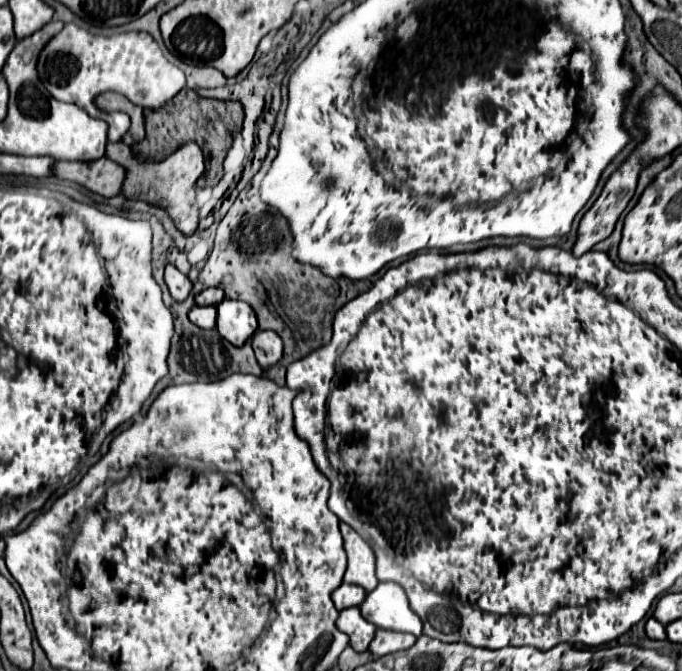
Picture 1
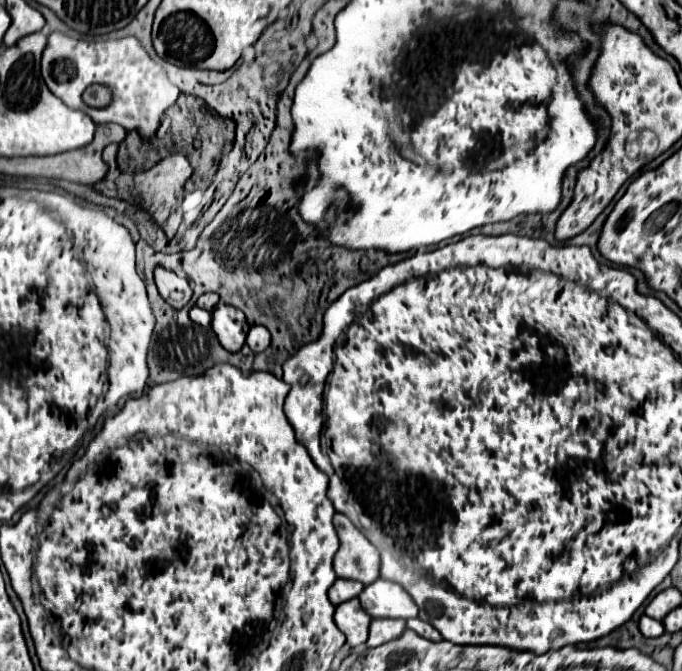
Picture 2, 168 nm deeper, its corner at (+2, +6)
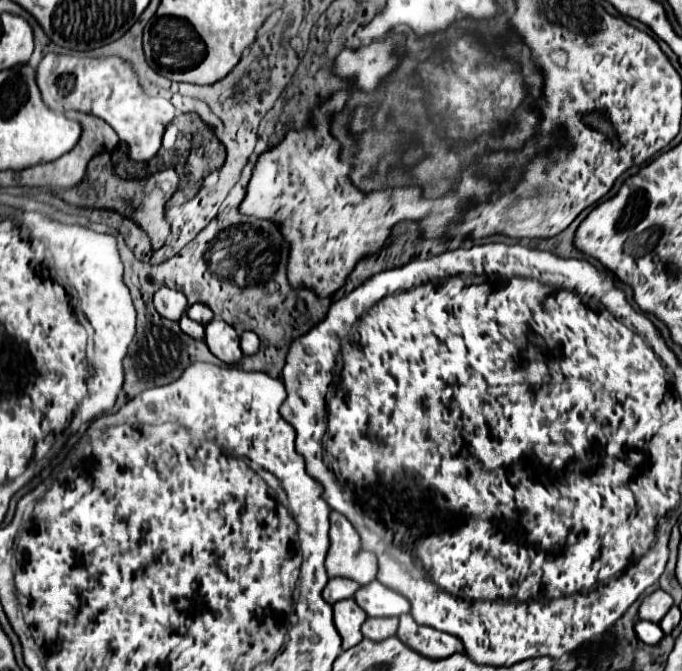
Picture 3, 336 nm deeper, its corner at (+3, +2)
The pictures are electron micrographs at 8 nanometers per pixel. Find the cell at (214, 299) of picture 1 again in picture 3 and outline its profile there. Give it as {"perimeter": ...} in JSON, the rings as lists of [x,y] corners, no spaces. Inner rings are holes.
{"perimeter":[[[194,303],[194,305],[190,305],[188,311],[186,311],[186,315],[188,315],[192,321],[202,323],[202,325],[210,323],[212,317],[214,317],[214,313],[212,313],[206,305],[202,305],[202,303]]]}

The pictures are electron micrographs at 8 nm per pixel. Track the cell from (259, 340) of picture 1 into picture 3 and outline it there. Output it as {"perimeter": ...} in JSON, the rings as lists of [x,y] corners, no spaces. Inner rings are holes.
{"perimeter":[[[252,331],[242,333],[242,335],[240,335],[240,347],[242,347],[244,355],[254,355],[254,353],[258,351],[258,347],[260,347],[260,339],[258,339],[258,335],[252,333]]]}

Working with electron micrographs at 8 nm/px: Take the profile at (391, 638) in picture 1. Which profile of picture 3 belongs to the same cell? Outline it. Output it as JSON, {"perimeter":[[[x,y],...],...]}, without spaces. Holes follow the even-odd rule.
{"perimeter":[[[368,617],[366,623],[362,623],[362,635],[372,641],[382,641],[392,635],[396,635],[398,629],[398,617]]]}

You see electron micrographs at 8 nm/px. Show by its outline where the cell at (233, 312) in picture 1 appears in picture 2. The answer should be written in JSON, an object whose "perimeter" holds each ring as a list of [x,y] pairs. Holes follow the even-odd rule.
{"perimeter":[[[219,303],[215,307],[211,327],[217,333],[219,343],[227,351],[233,351],[233,353],[243,347],[247,331],[249,331],[249,323],[247,323],[243,311],[239,311],[237,307],[231,307],[227,303]]]}

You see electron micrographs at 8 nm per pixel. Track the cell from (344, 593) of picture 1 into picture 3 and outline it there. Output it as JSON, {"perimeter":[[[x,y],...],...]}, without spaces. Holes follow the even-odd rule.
{"perimeter":[[[338,577],[338,579],[330,579],[330,581],[328,581],[328,585],[326,585],[324,591],[322,591],[322,597],[324,597],[326,603],[334,605],[336,601],[342,601],[342,599],[352,597],[358,589],[360,589],[360,585],[354,583],[352,579]]]}

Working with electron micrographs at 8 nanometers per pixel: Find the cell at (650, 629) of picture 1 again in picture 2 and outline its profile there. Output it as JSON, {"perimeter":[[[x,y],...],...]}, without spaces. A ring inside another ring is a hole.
{"perimeter":[[[647,615],[641,617],[641,621],[639,621],[639,629],[641,629],[641,633],[643,633],[645,637],[661,637],[661,635],[665,633],[663,623],[661,623],[661,621],[655,621],[655,619],[647,617]]]}

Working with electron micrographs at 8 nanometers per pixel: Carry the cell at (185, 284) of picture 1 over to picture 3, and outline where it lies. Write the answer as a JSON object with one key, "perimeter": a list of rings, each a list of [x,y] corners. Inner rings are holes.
{"perimeter":[[[162,287],[162,289],[158,289],[158,291],[154,293],[154,307],[156,307],[156,311],[158,311],[164,319],[180,321],[180,317],[186,313],[188,301],[186,301],[186,297],[184,297],[180,291]]]}

